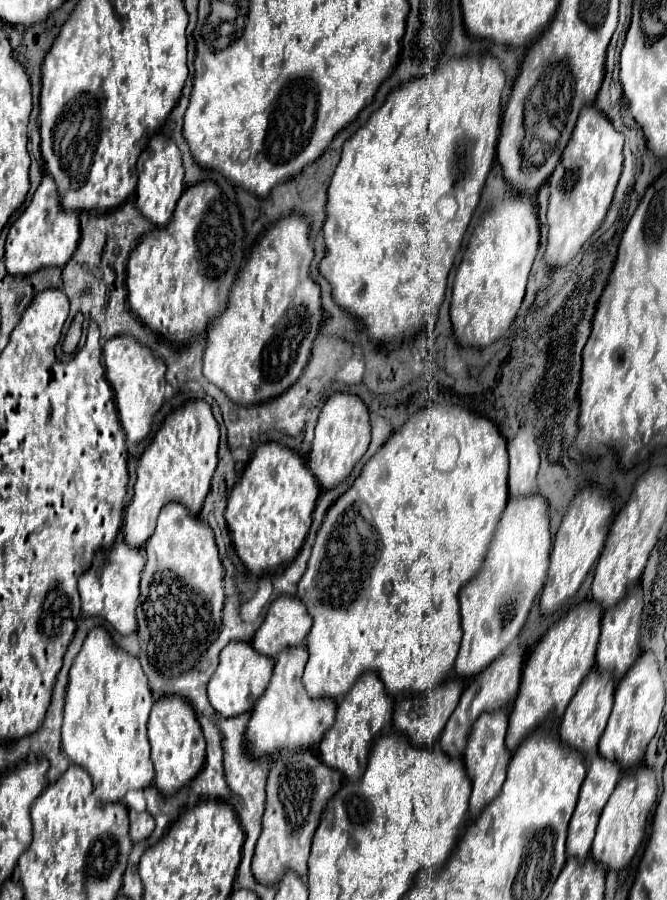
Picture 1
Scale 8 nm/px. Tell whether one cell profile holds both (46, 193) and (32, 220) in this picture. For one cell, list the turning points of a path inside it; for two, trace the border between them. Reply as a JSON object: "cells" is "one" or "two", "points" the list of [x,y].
{"cells":"one","points":[[40,207]]}

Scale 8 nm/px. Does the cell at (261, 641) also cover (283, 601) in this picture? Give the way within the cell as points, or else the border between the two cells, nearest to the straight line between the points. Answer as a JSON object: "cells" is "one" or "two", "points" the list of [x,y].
{"cells":"one","points":[[284,624]]}

